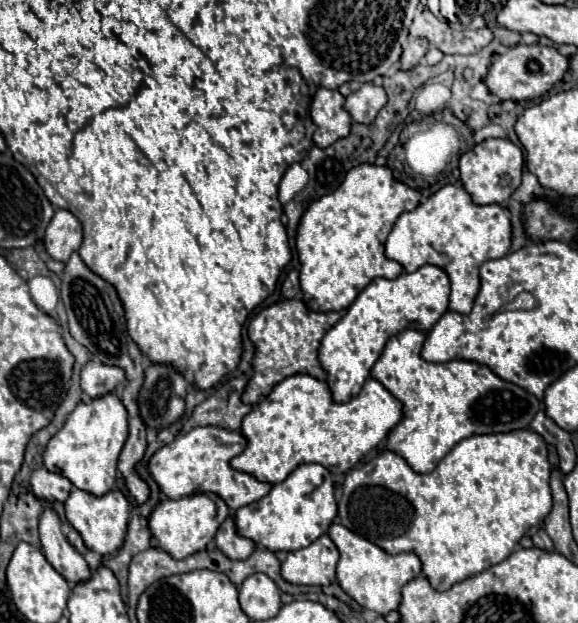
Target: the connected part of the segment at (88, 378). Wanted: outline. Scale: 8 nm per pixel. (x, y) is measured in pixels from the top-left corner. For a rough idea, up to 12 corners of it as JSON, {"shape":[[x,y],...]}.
{"shape":[[88,362],[82,390],[90,398],[114,392],[124,372],[118,366]]}

